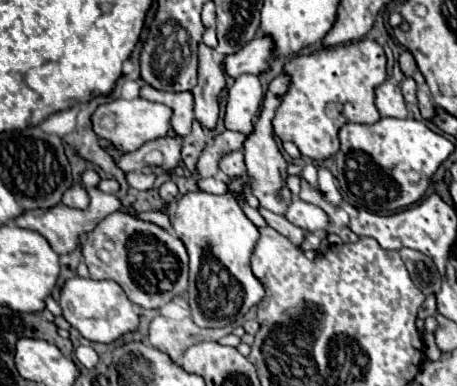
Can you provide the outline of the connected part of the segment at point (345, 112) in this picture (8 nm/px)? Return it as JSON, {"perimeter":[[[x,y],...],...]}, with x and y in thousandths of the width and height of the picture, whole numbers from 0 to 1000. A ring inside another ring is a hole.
{"perimeter":[[[796,98],[788,109],[770,114],[744,114],[731,124],[700,124],[678,140],[656,140],[643,155],[621,166],[621,192],[630,197],[630,233],[613,259],[613,275],[604,280],[604,295],[595,306],[600,347],[613,363],[635,363],[652,378],[661,404],[683,415],[705,415],[740,394],[740,337],[744,326],[761,316],[783,321],[818,321],[832,311],[832,295],[818,275],[818,233],[827,218],[845,207],[845,140],[836,119],[810,98]]]}

